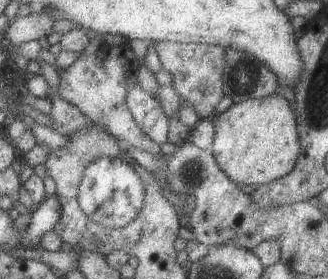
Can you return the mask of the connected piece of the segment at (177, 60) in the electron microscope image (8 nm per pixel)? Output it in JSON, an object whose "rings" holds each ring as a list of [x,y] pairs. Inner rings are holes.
{"rings":[[[153,42],[162,67],[171,73],[173,88],[180,95],[181,103],[191,103],[199,119],[214,118],[217,114],[215,107],[224,97],[222,91],[222,76],[225,66],[225,49],[210,44],[197,44],[182,42]]]}

